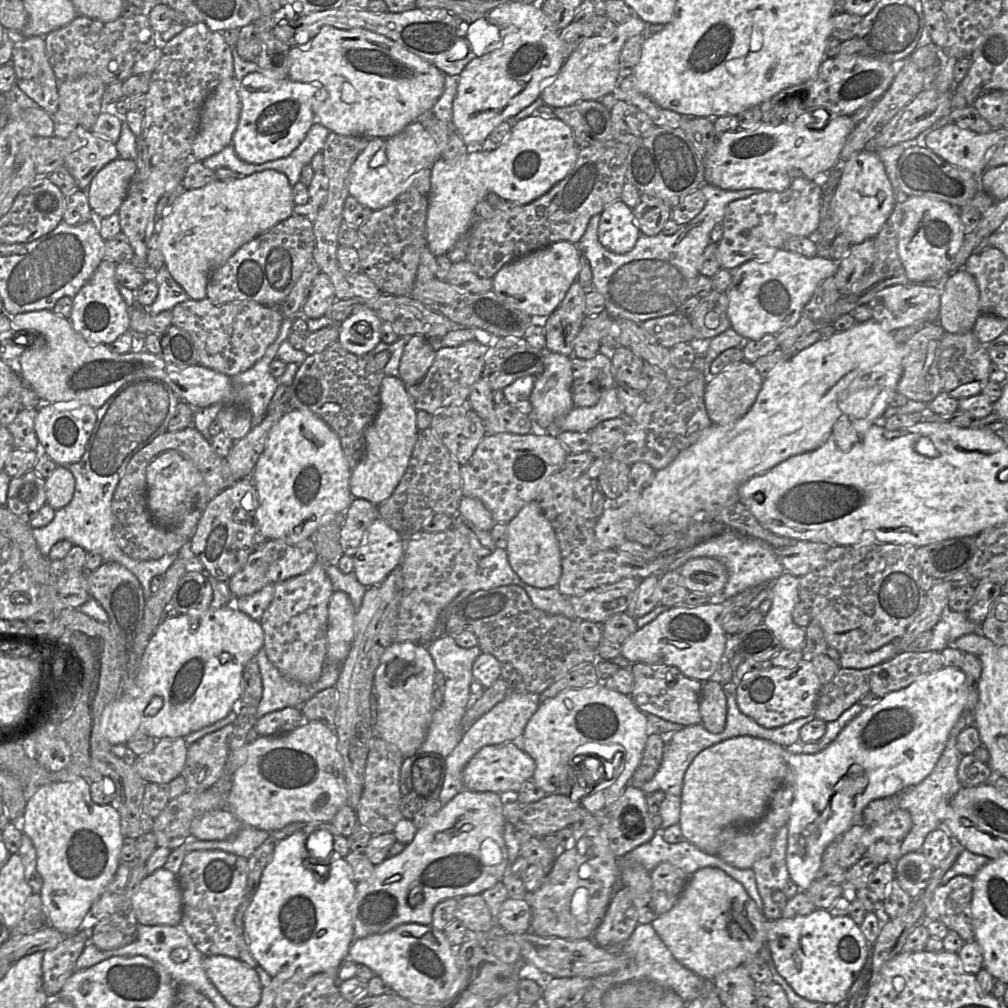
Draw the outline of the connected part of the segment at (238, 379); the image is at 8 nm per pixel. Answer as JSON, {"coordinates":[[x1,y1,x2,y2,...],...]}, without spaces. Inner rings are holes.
{"coordinates":[[283,319,275,341,267,348,265,354,248,370,231,377,236,386,240,404,252,414,252,427,258,425,267,413,269,403,278,387,278,381,270,373,270,363,276,358,281,343,292,331,293,320]]}

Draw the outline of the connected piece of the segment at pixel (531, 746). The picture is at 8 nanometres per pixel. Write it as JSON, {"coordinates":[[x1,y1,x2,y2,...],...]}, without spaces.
{"coordinates":[[598,682,594,685,587,686,584,688,572,688,572,689,563,690,554,698,542,701,537,711,533,714,533,716,530,718,529,722,527,723,521,738,514,742,519,742,520,747,522,747,522,749,526,753,528,753,535,761,535,771,532,779,536,783,536,785,538,785,540,788,542,788,545,791,547,795,563,794,569,796,571,794,572,791,571,791,571,786,569,785,568,766,571,765,572,767,575,768,577,763,571,763,571,761,574,761,574,758,576,756,578,755,595,756,599,758,600,761,602,762,602,760,612,760,615,758,617,754,621,754,622,757,621,766,617,770,616,775,608,781,598,783,591,792,584,795,580,800,580,805,594,815,598,813,600,810,602,810,607,804,617,799,624,791,626,786,631,782,632,776,641,762,647,738,648,738,648,722,647,722,646,713,639,710,639,708,636,706,630,695,624,695,617,691,611,690,605,686,604,682]]}

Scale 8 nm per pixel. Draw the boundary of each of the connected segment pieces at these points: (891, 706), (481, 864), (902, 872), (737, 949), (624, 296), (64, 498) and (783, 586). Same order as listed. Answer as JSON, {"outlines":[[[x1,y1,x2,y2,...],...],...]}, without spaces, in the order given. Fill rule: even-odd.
{"outlines":[[[943,666,933,672,927,673,905,688,890,692,871,706,864,707,863,711,847,724,838,734,836,739,814,754,805,754,797,749,785,748,785,760,793,770,795,778,794,798,790,807,788,820,788,843,786,851,786,865,790,879,799,887,799,890,807,890,815,880,817,871,822,867,822,853,824,849,835,840,838,840,854,824,862,822,862,814,865,807,873,800,886,798,899,794,904,789,913,787,930,775,946,747,949,735,959,720,966,712,967,684,965,673,957,667]],[[464,788,453,799,443,805,438,813,434,815,425,826,417,829,413,840,406,845,402,852,394,857,387,857,380,864,376,865,373,874,369,878,356,884,354,902,354,939,363,938,371,934,384,933,406,923,431,925,433,909,439,902,449,898,460,898,466,895,481,894,494,886,497,882,500,882,509,870,508,851,503,836,504,825,507,821,503,811,505,801,506,797,500,793,474,792]],[[921,851,910,852,895,864,895,879,900,887,913,899,927,887,934,867]],[[711,866,698,869,692,875,690,875,685,888,683,889,674,906,669,911,656,916,656,918,651,922,651,924,656,933,658,934,658,936,660,937,660,939,671,951,674,958,681,965,691,970,703,979,713,980,713,978,717,974,725,970,743,965,743,963,749,956,756,955,759,952,759,950,764,945,766,945,770,950,771,957,773,959,773,962,778,973,786,980,786,982,791,986,791,988,799,996,809,1001,821,1003,837,1004,838,1002,843,1000,847,995,848,991,850,990,851,986,853,985,853,983,861,975,863,968,865,967,865,964,870,955,871,945,869,945,869,943,867,942,865,936,863,935,860,929,860,926,858,926,858,924,856,924,849,915,833,916,827,911,827,909,816,908,813,912,811,912,808,915,795,916,792,918,780,917,775,920,769,920,764,916,763,912,758,909,755,902,750,898,742,884,734,880,720,868]],[[706,181,700,188,706,198,706,204,702,211,691,221,680,225,672,235,664,235,661,232,655,236,640,234,632,250,624,254,616,254,606,249,599,241,598,227,601,213,594,214,588,222,585,233,577,246,581,253,587,257,592,270,592,289,599,292,605,299,605,311,612,318,624,318,642,324,643,322,668,316,676,313,681,304,692,296,693,289,699,274,699,260,711,243,711,231,714,226,721,223,726,206,737,199,746,198,760,192,758,189,724,190]],[[58,465,45,479,46,503,54,510,67,506,74,495,75,479,66,466]],[[726,529,721,534,697,543,686,551,679,551,674,556,675,560,667,567,665,572,678,570,688,560,700,557,714,558,726,567,728,580,723,592,721,594,710,595,709,603,707,604,720,604,754,586,770,587,771,606,768,613,764,616,762,623,772,630,782,649,804,652,806,646,806,628,796,625,792,619,794,607,800,602,799,578,784,572,784,567,770,544,733,529]]]}

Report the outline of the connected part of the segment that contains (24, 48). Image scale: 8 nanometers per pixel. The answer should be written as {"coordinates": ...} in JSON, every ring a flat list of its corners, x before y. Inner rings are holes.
{"coordinates":[[32,36,15,43,10,63,15,69,17,86,38,106,53,116,58,110,59,81,47,58,45,38]]}

